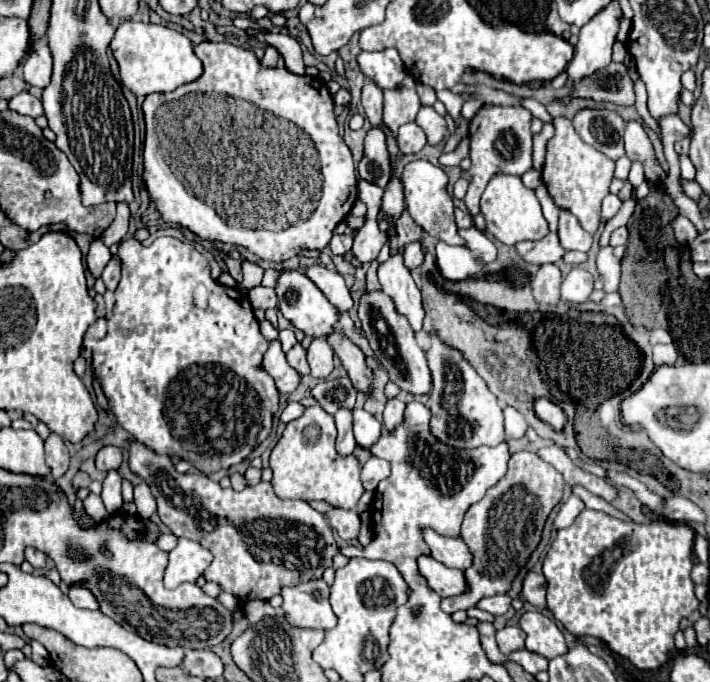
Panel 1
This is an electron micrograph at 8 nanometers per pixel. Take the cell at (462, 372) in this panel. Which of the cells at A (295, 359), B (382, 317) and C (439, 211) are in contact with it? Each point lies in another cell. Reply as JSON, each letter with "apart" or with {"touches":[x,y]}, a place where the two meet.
{"A":"apart","B":{"touches":[430,372]},"C":"apart"}

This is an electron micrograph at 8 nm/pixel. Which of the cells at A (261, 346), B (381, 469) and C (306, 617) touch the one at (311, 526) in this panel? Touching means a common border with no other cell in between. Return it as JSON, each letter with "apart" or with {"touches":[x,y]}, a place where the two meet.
{"A":{"touches":[154,451]},"B":"apart","C":{"touches":[300,583]}}

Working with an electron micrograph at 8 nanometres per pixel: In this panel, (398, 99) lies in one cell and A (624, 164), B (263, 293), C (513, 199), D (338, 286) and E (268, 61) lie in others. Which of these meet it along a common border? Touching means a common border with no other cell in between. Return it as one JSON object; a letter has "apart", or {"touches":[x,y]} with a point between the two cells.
{"A":"apart","B":"apart","C":"apart","D":"apart","E":"apart"}

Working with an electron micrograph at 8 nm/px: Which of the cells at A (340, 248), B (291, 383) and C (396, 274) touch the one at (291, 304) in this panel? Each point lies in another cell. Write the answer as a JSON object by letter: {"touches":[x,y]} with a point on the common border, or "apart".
{"A":"apart","B":"apart","C":"apart"}

